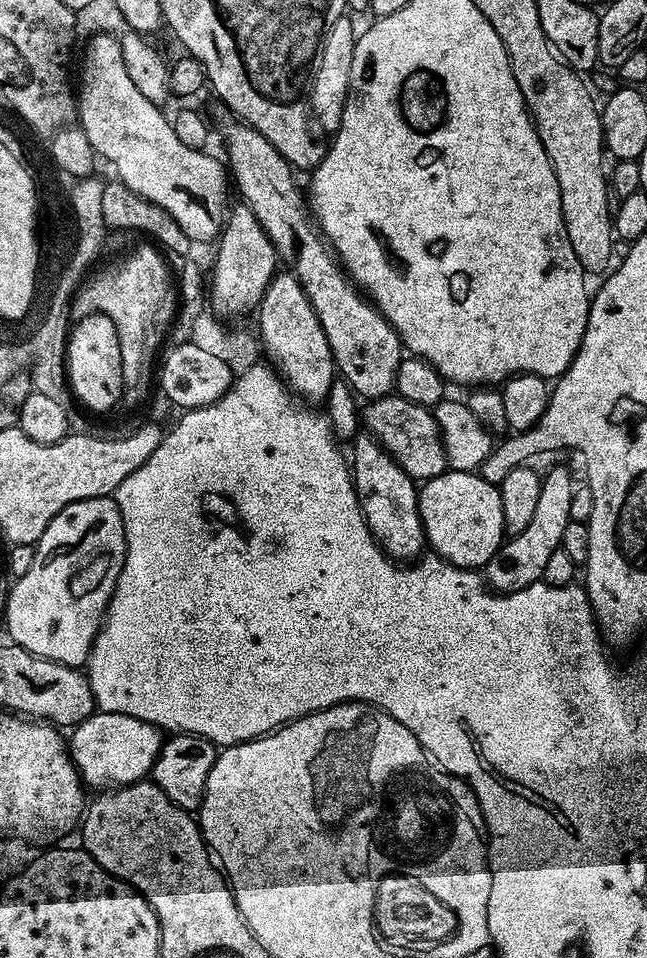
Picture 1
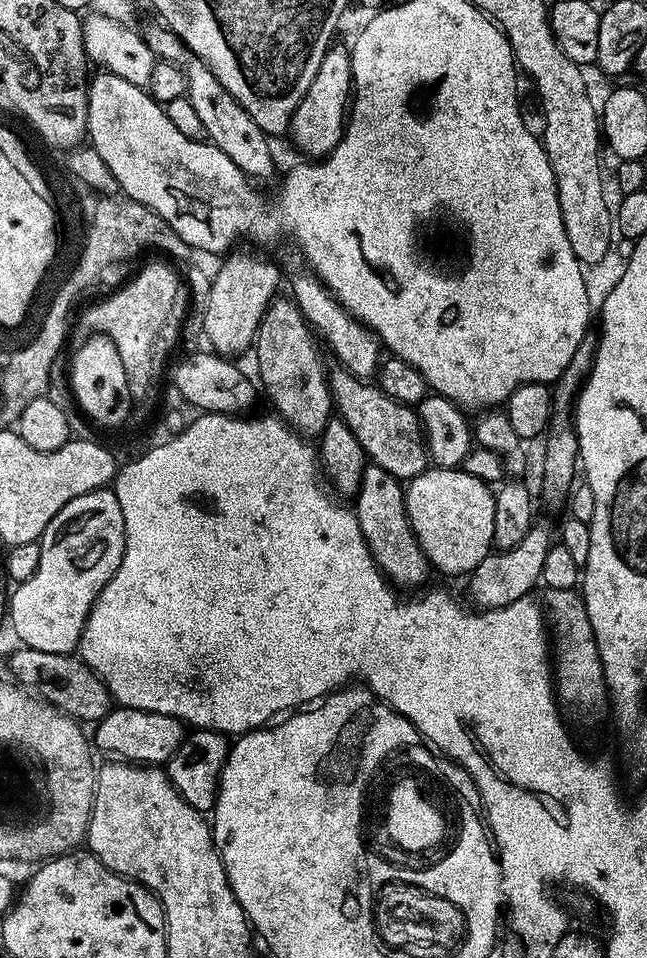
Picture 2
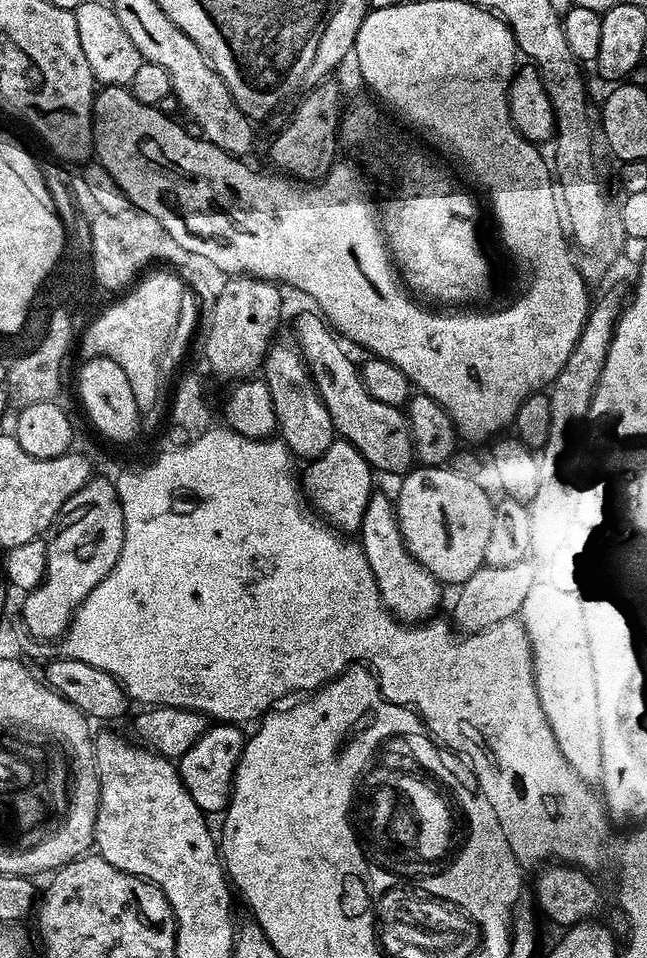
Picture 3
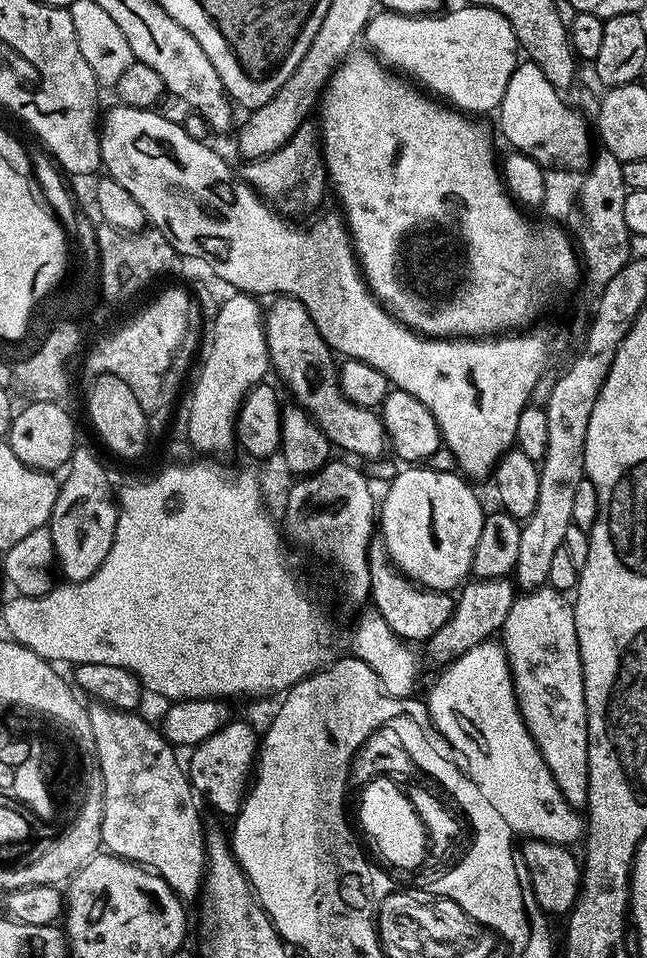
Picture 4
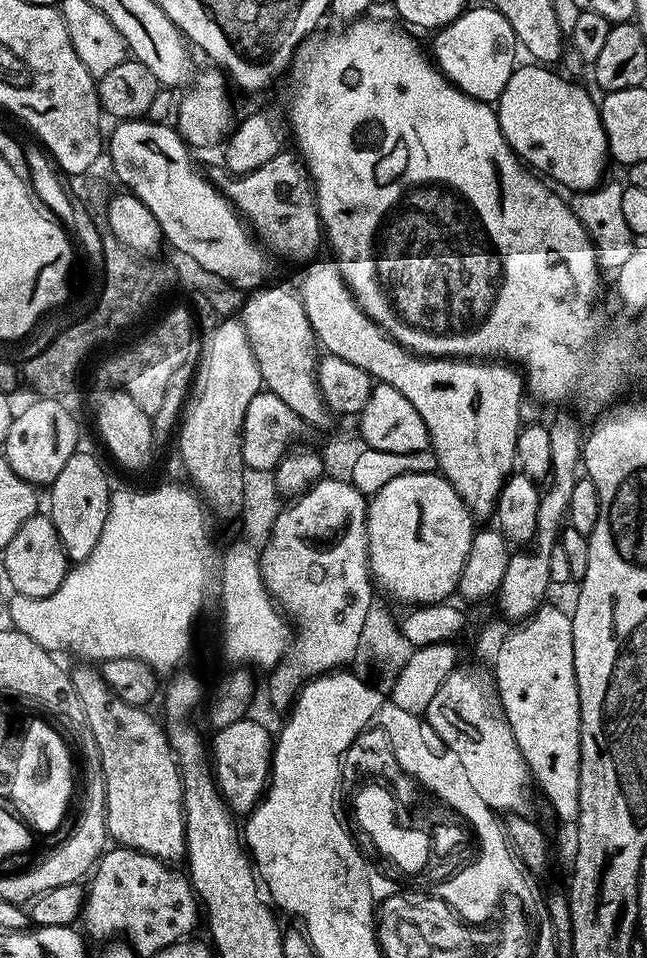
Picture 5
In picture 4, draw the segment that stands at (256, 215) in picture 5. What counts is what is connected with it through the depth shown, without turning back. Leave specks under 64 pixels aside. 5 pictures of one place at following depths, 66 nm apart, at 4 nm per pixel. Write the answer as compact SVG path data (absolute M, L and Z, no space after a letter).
M310 122L303 123L298 131L280 149L274 150L273 153L266 154L257 160L247 161L243 165L245 168L239 169L238 172L239 179L243 180L251 188L256 189L267 203L288 218L304 216L311 208L318 207L324 200L324 191L327 193L330 188L328 170L324 167L324 154L319 133L317 127L313 123L312 125L310 124Z

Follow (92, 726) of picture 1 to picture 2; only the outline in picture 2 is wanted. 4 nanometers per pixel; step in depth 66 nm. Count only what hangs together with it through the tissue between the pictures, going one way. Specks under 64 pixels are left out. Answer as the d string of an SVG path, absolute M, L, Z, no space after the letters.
M119 706L113 707L111 712L107 712L95 725L95 728L94 748L97 753L105 752L108 755L105 757L145 766L167 765L174 750L178 750L178 746L186 735L185 725L176 718L170 718L166 714L154 714L146 710Z

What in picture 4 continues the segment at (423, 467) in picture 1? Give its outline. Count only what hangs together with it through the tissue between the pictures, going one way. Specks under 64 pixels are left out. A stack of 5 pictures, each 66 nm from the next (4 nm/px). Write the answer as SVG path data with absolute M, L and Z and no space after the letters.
M280 296L277 297L272 303L274 303L269 309L267 307L265 313L265 332L267 334L267 348L268 348L268 357L271 365L273 366L274 372L282 378L283 382L286 384L287 388L290 390L291 394L294 396L293 401L300 406L305 412L307 412L310 417L312 417L322 430L327 439L331 443L333 447L344 448L346 451L356 455L361 456L364 460L376 460L379 458L380 455L383 454L384 448L385 452L386 449L389 447L390 441L388 438L388 431L384 429L384 421L380 419L379 415L371 408L363 408L362 406L358 406L357 404L352 404L350 401L345 398L343 392L340 389L340 379L339 379L339 369L337 361L334 362L336 359L335 353L329 347L329 345L325 342L322 338L320 333L318 332L318 328L314 326L313 319L310 318L309 312L306 310L304 306L300 302L296 300L295 297L285 297Z

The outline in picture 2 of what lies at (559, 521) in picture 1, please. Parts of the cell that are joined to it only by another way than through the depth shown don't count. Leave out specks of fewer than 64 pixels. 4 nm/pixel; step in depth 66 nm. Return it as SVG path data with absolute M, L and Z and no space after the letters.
M536 522L526 534L526 538L518 542L518 546L505 552L496 550L486 558L482 558L482 562L478 562L478 566L474 566L474 570L466 577L468 592L476 603L473 605L480 610L501 608L510 606L510 602L518 602L522 597L529 595L533 591L531 588L541 583L543 563L546 562L547 552L551 550L553 543L553 529L551 532L546 525Z

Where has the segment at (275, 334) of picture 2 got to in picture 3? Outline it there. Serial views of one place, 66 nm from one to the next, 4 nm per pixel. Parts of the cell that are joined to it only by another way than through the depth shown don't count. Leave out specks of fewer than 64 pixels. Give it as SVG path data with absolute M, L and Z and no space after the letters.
M273 343L264 358L262 378L267 382L271 405L274 406L279 437L293 457L311 462L324 454L336 439L336 431L298 348L291 343Z

